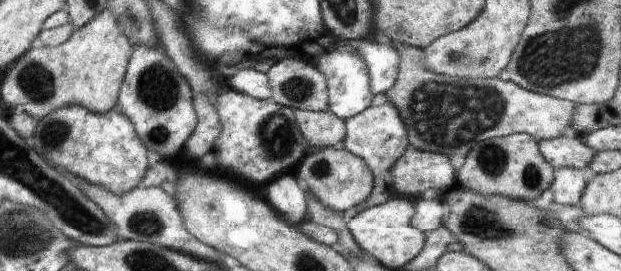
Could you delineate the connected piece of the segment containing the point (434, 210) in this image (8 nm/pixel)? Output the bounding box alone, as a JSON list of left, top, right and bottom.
[411,189,448,234]

